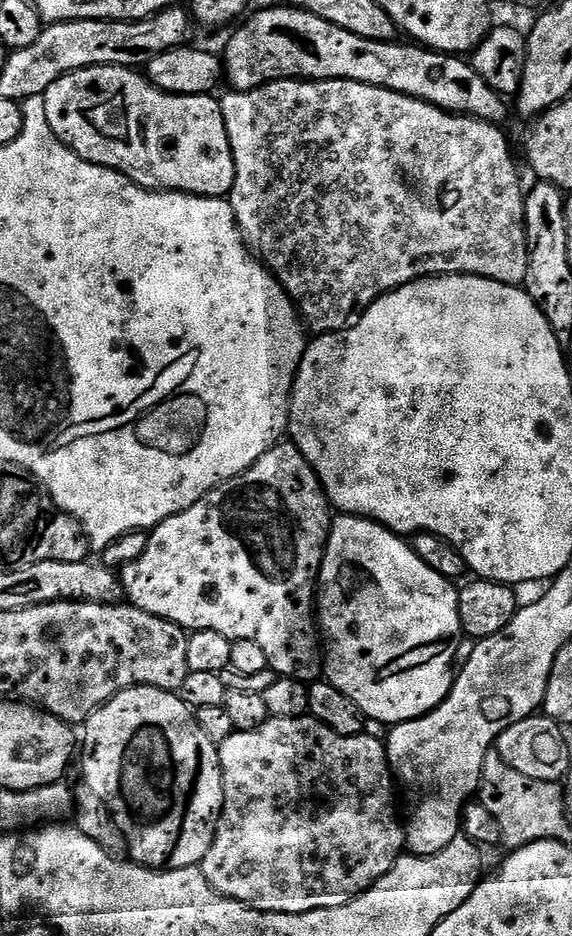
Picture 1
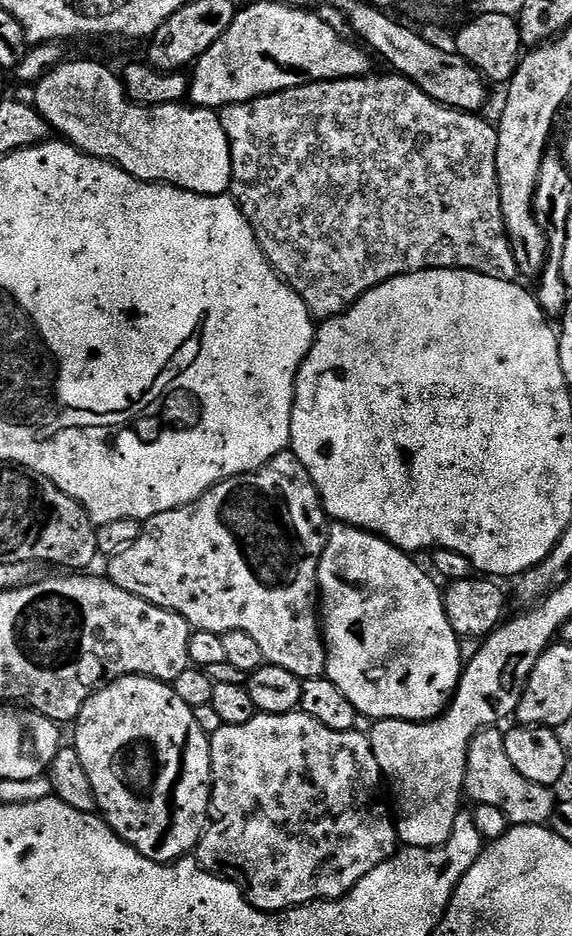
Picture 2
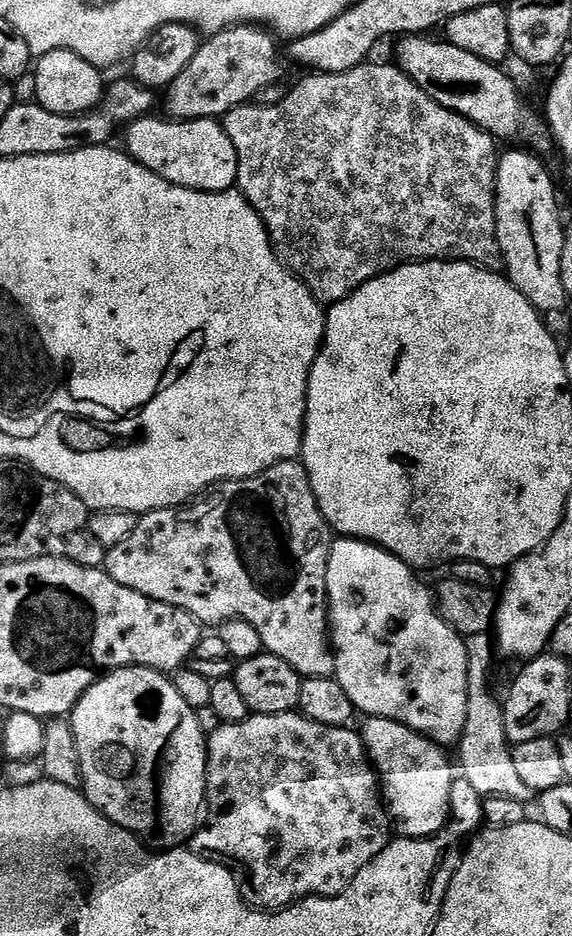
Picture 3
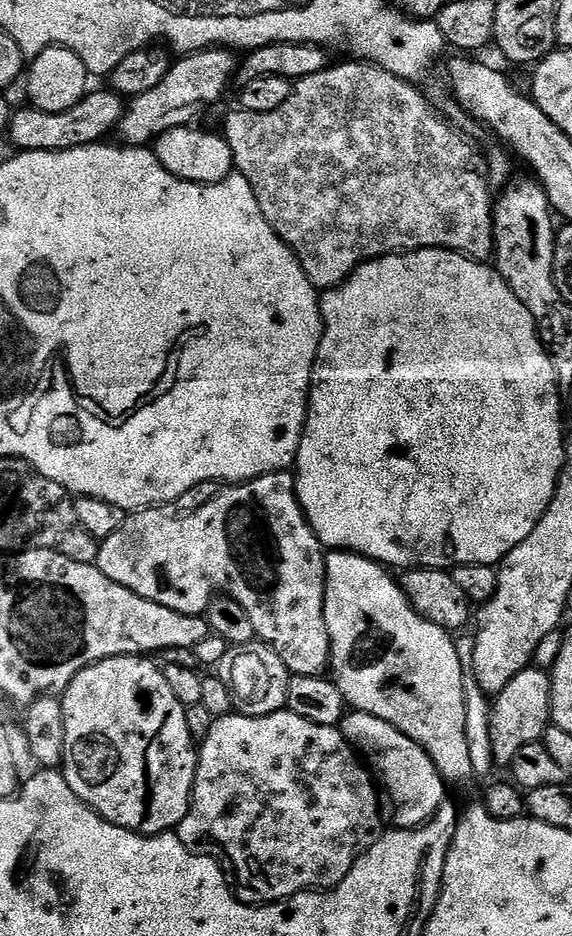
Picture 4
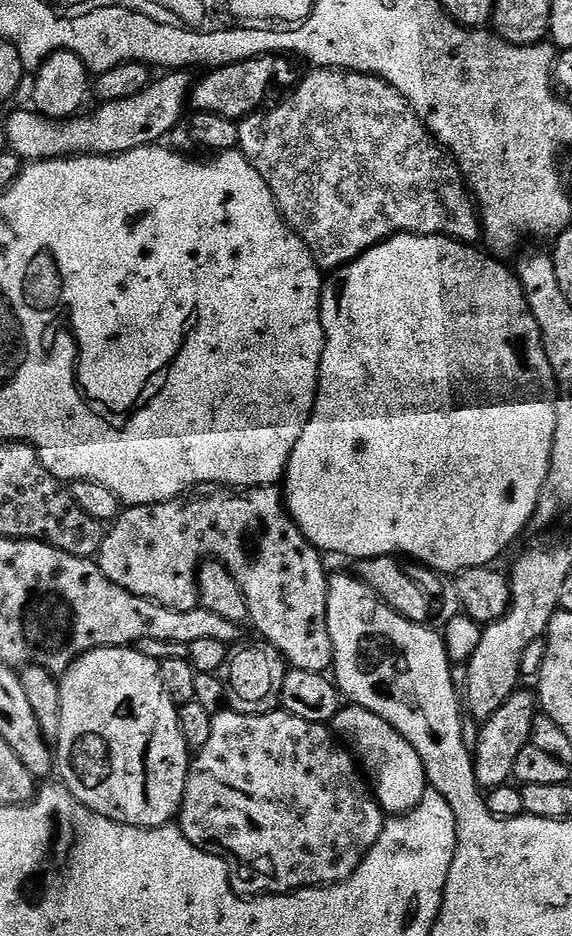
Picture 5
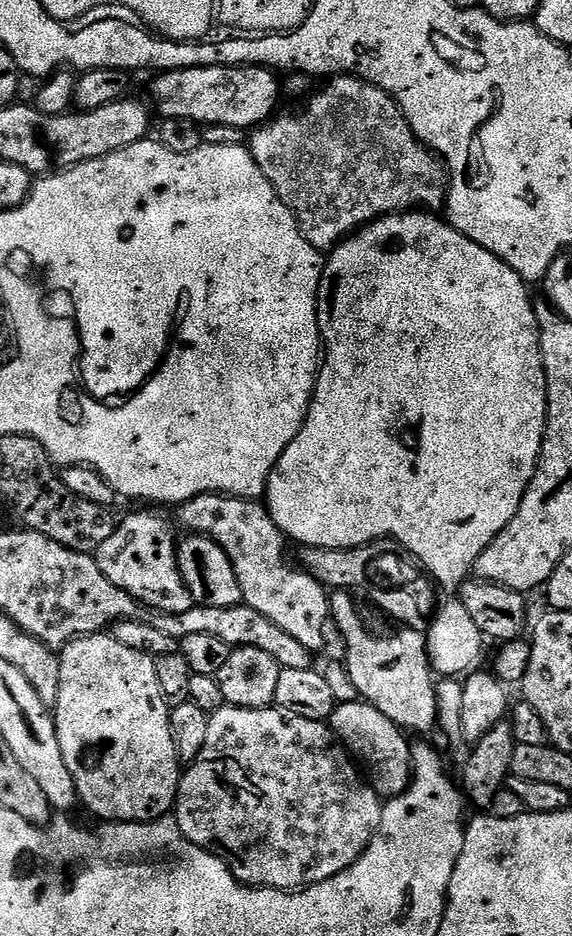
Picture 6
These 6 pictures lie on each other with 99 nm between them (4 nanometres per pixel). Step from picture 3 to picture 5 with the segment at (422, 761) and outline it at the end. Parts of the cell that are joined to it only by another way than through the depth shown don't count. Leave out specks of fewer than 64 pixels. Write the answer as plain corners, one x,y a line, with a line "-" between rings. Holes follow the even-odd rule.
344,706
330,727
358,761
372,789
372,795
384,813
389,817
402,816
414,810
418,802
422,802
430,790
422,758
418,758
418,750
414,750
414,746
410,746
410,742
406,742
406,738
402,738
402,734
398,734
390,722
382,722
378,714
370,714
370,710
365,708

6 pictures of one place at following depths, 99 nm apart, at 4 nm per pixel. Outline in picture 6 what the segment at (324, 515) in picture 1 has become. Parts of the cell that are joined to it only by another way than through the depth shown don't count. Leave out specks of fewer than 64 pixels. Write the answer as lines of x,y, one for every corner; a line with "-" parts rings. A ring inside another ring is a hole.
209,494
188,501
187,511
192,511
191,531
211,536
219,544
233,546
244,544
248,551
248,576
246,572
246,603
258,610
274,626
282,626
286,634
298,638
310,653
319,653
324,644
324,631
330,628
330,596
309,572
288,561
289,541
274,522
267,507
259,499
244,500
241,496
-
136,512
133,516
121,519
116,525
114,534
102,542
102,546
94,553
98,566
118,590
126,590
145,609
153,608
156,614
169,616
170,614
186,614
186,610
194,607
190,590
186,590
184,579
180,573
180,567
176,561
176,550
178,547
178,536
172,533
172,528
160,516
152,512

